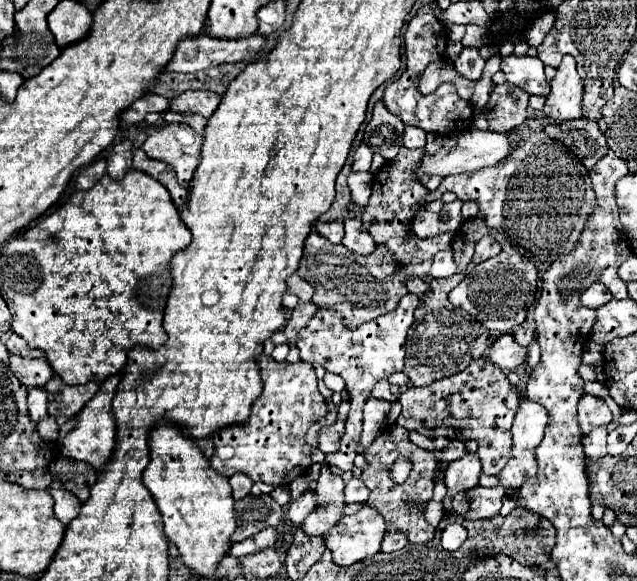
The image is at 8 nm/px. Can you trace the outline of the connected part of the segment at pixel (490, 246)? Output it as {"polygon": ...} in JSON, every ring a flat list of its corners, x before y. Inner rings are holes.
{"polygon":[[483,236,479,242,477,242,477,247,475,247,474,255,472,257,475,265,487,258,493,258,499,254,499,242,493,238,493,236]]}

